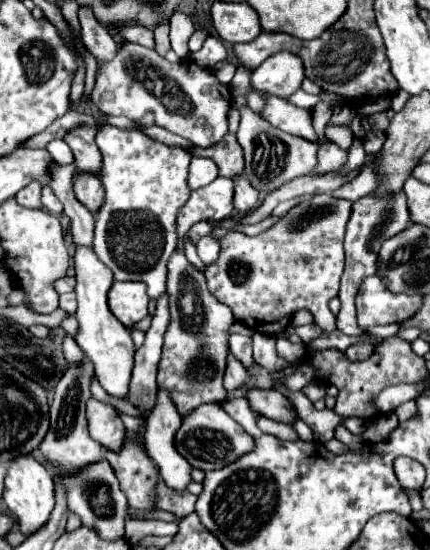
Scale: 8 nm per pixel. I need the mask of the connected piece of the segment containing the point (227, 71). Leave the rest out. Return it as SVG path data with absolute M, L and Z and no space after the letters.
M219 63L214 67L214 74L223 84L229 84L236 72L236 66L232 63Z

